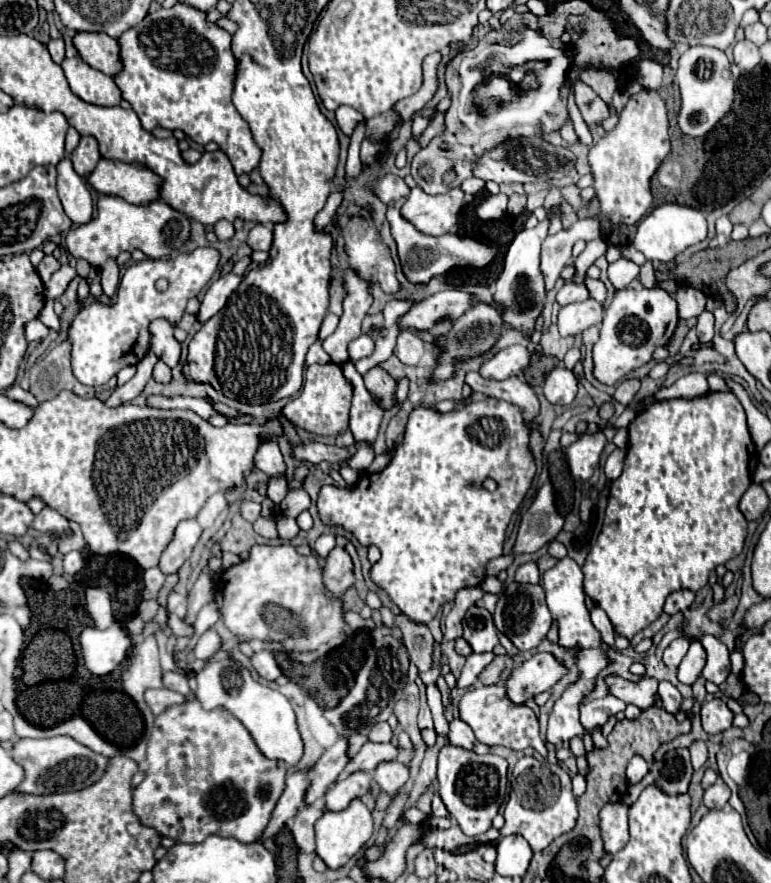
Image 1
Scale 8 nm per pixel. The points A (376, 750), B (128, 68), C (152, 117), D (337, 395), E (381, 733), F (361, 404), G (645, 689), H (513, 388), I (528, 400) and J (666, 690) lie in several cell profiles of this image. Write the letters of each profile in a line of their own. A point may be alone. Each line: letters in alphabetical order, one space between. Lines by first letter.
A
B C
D
E
F
G
H I
J

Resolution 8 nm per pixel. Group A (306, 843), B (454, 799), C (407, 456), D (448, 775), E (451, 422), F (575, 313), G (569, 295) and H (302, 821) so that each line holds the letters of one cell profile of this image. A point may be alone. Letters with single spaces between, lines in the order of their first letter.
A H
B D
C E
F
G

